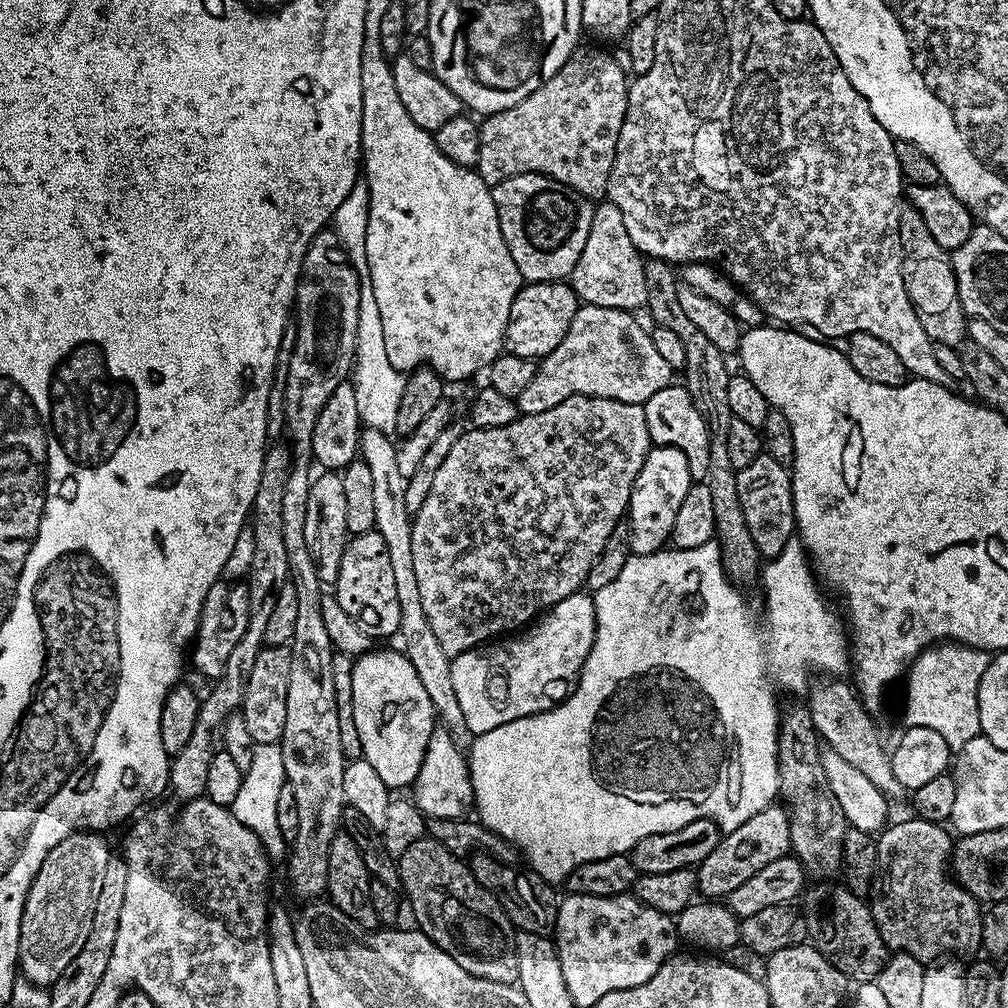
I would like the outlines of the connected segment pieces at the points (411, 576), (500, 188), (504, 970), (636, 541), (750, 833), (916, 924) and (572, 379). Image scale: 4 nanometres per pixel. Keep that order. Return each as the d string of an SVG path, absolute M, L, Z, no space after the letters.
M364 428L360 433L358 456L359 459L366 462L366 466L370 466L370 475L374 481L375 531L382 534L382 542L386 542L386 550L390 550L390 567L394 569L394 586L398 589L398 610L400 611L398 636L399 639L404 639L402 651L414 666L414 671L417 672L437 717L446 725L457 744L468 746L473 743L471 740L474 740L474 734L466 726L466 718L462 715L462 706L458 706L454 682L450 679L451 659L446 654L446 650L442 650L434 630L430 630L430 622L426 619L426 610L422 610L418 577L414 574L412 516L406 510L408 477L402 474L402 470L398 470L397 445L394 440L392 444L392 440L393 437L389 433L379 432L373 428Z
M527 172L506 178L502 182L491 185L494 206L498 210L498 222L502 226L502 238L506 238L506 246L510 250L510 258L514 258L514 266L518 266L521 281L538 280L563 281L571 277L574 266L582 254L582 246L586 246L586 234L590 234L593 201L575 192L565 184L559 184L540 172Z
M431 838L414 842L398 858L398 865L402 892L407 907L408 904L412 907L420 923L419 931L450 954L462 970L470 970L470 974L490 982L516 984L518 958L514 927L496 897L475 880L469 865Z
M653 446L648 449L646 462L638 470L638 478L632 487L626 513L628 543L631 555L645 556L661 551L671 541L674 517L682 507L682 498L693 483L690 466L686 466L686 454L674 446Z
M770 806L754 814L754 818L750 818L750 822L742 822L738 830L721 835L718 846L714 846L714 850L710 850L710 854L706 854L706 858L695 869L696 886L701 897L726 898L731 892L738 890L742 882L754 878L754 874L758 874L762 866L770 866L770 862L789 855L791 849L789 809L784 806L776 807Z
M919 818L900 820L894 824L885 827L876 841L878 875L870 896L872 917L878 926L878 934L882 934L882 942L893 953L905 952L918 958L923 964L933 963L949 954L960 954L956 952L979 953L982 948L984 912L981 901L974 899L950 871L953 833L944 824L935 824Z
M581 303L562 342L558 342L552 353L539 361L534 378L520 396L516 397L517 409L525 416L542 414L542 410L550 410L550 406L558 406L558 402L566 402L566 398L571 396L597 396L643 405L651 396L658 394L658 390L673 383L674 369L666 366L666 362L654 347L651 331L647 327L644 329L636 318L633 313L617 308Z

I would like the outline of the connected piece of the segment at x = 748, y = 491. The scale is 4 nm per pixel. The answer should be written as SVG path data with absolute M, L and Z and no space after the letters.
M761 454L750 462L750 466L739 469L736 476L743 517L761 557L771 558L782 554L785 546L793 543L796 532L791 471L782 462L774 462L774 458Z

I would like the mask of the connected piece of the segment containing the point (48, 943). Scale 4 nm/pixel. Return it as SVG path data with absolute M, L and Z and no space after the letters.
M75 832L70 838L58 842L58 846L54 846L54 850L46 854L46 862L42 862L34 882L28 885L18 938L18 968L23 979L40 987L50 988L62 976L63 970L78 954L78 950L82 950L90 934L94 902L98 902L98 890L102 886L102 877L106 875L106 862L110 855L108 844L102 837L100 832Z

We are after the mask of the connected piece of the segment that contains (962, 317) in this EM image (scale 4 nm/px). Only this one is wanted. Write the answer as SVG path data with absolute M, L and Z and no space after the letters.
M911 206L901 207L900 210L900 246L904 254L906 294L918 314L918 322L922 322L922 330L926 330L933 345L959 349L968 334L969 317L960 301L949 249L934 242L926 222L922 222L922 214Z

